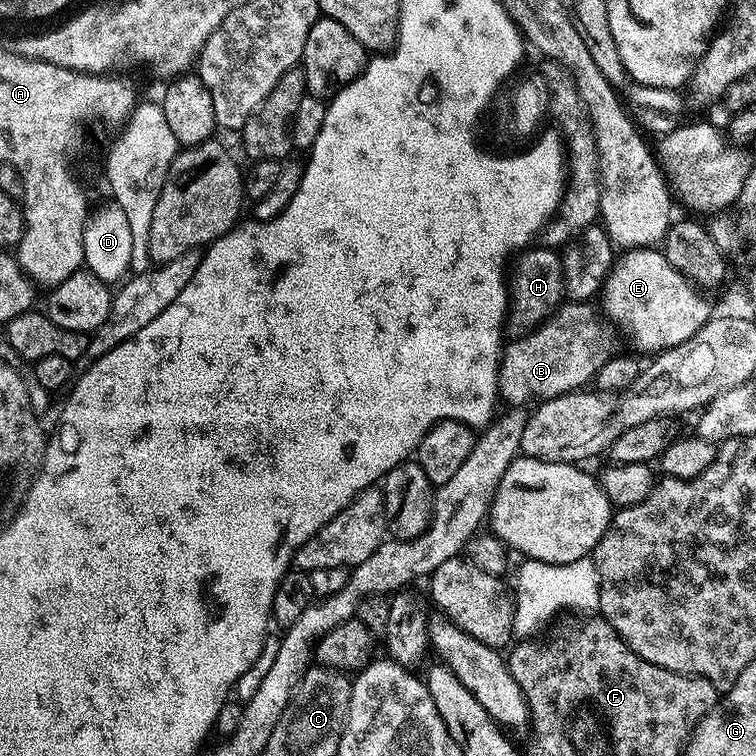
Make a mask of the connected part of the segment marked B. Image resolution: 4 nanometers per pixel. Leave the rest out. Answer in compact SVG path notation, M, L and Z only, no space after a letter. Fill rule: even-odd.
M592 302L565 303L541 328L529 336L513 339L512 345L509 343L503 349L499 399L505 405L528 406L533 401L553 400L555 396L575 392L595 381L598 370L617 355L618 328L594 305Z

